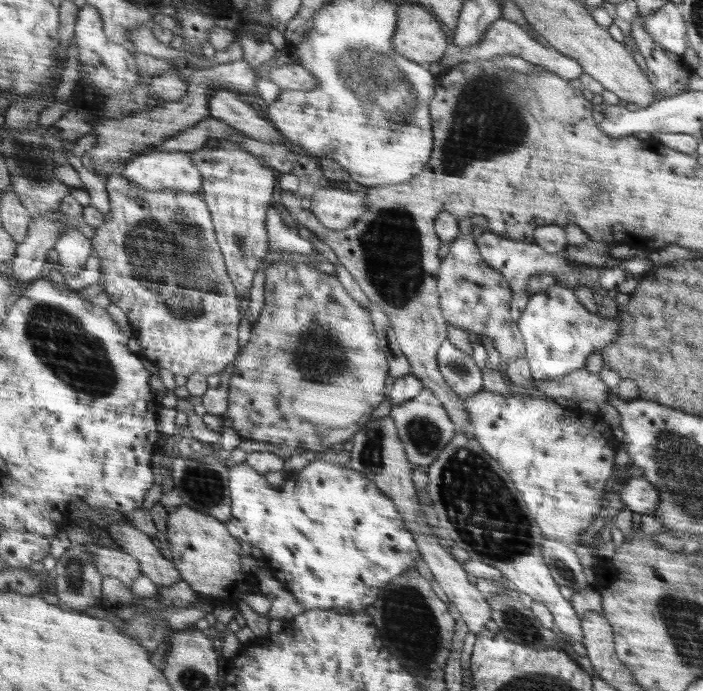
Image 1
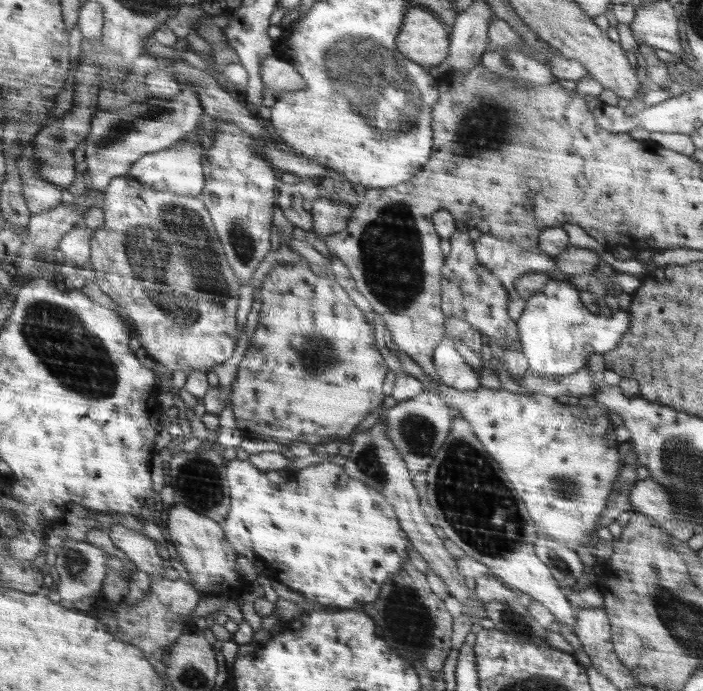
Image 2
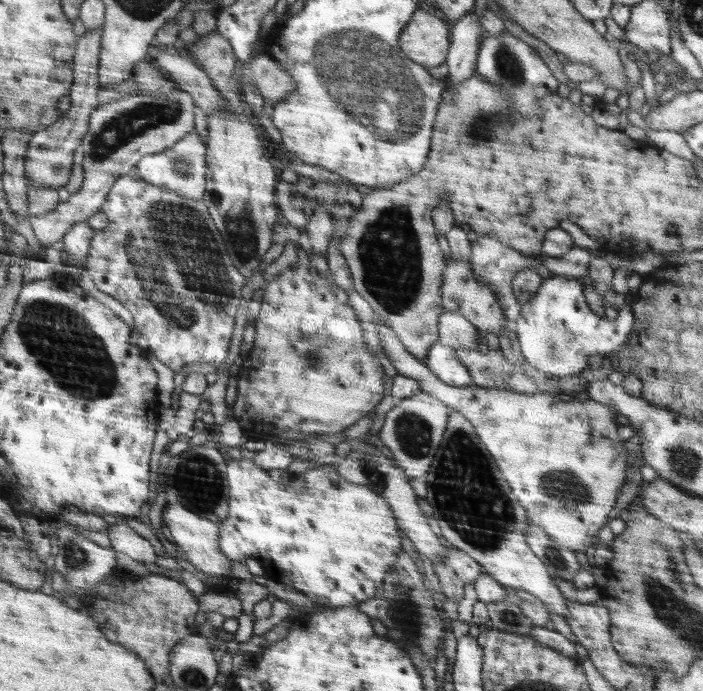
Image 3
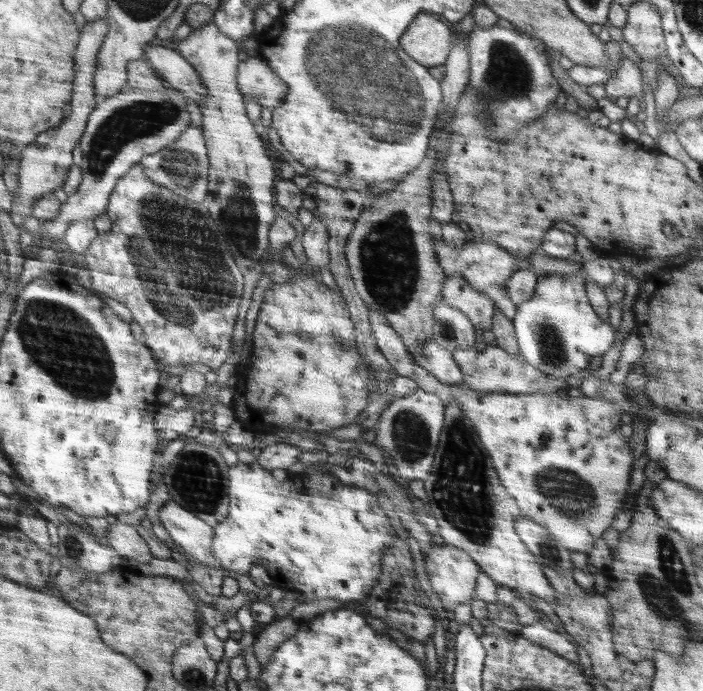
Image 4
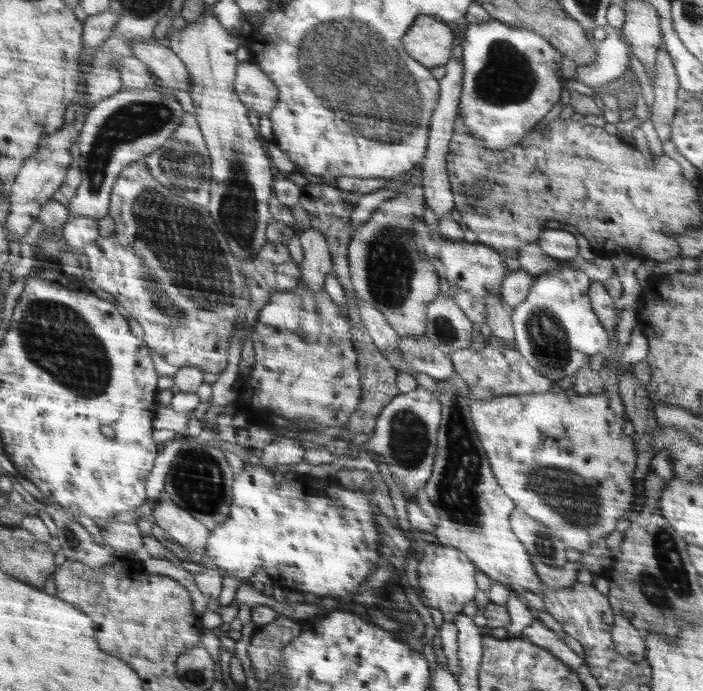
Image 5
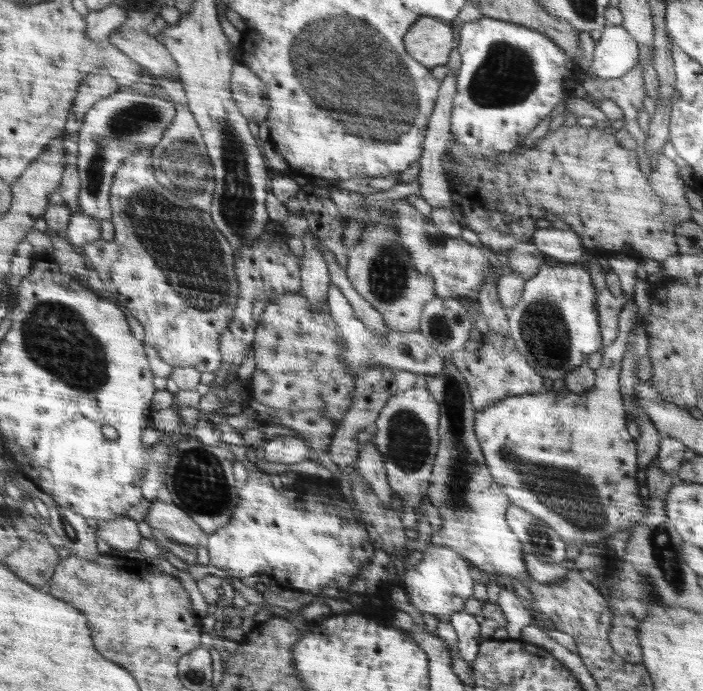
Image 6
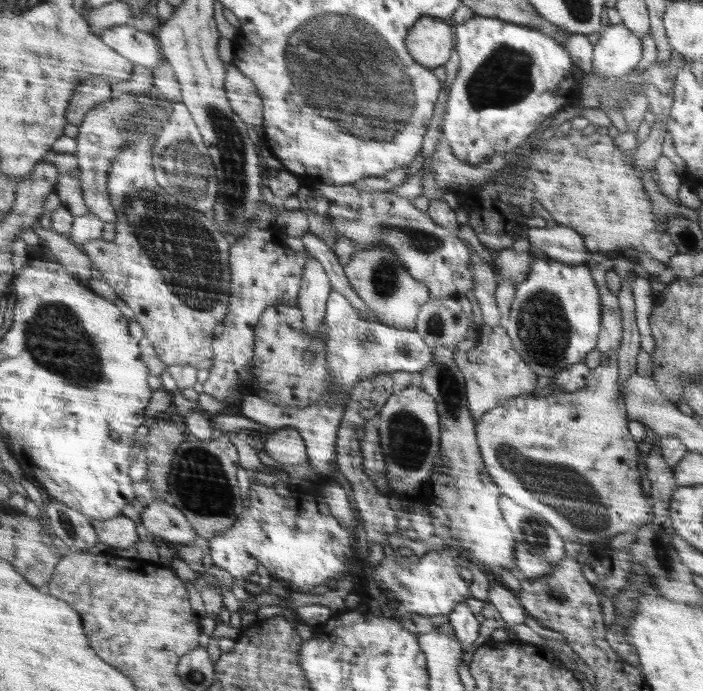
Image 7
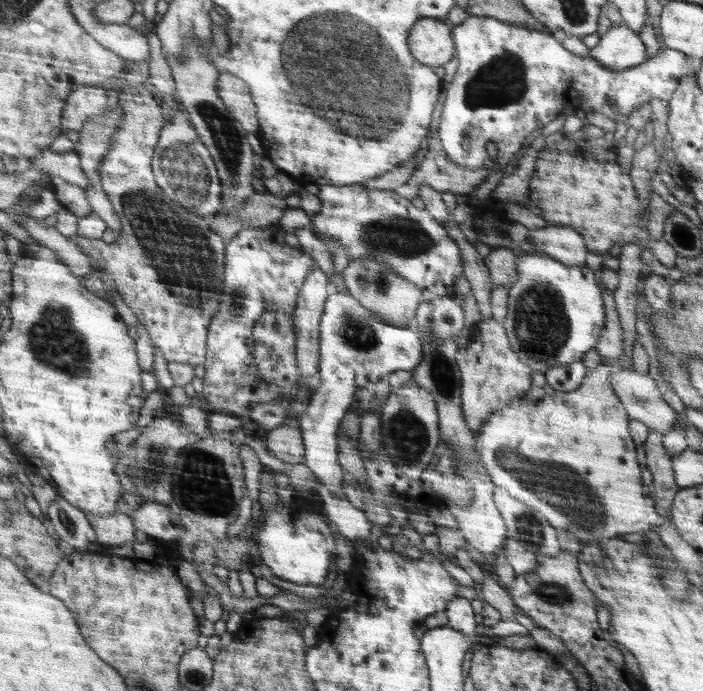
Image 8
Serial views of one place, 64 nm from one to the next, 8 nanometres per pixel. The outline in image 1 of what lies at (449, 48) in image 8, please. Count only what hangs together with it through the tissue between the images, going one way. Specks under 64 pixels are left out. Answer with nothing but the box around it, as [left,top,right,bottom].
[392,3,446,66]

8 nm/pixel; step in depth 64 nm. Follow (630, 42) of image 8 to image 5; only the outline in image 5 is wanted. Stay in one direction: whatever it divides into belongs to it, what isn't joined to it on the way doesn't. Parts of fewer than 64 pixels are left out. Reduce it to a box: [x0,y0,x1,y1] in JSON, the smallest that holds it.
[575,28,629,90]

